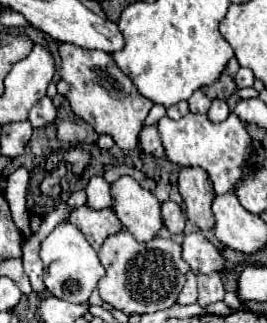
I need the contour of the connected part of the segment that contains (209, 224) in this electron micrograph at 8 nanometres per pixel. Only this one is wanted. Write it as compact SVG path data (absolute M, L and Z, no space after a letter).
M185 167L179 173L179 193L185 199L187 219L199 229L213 229L215 217L211 211L211 203L215 197L213 183L205 169L201 167Z

